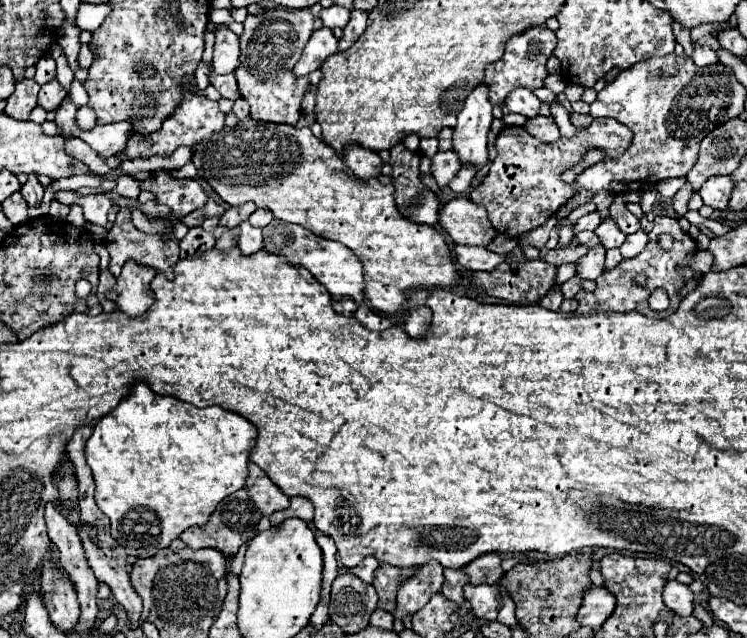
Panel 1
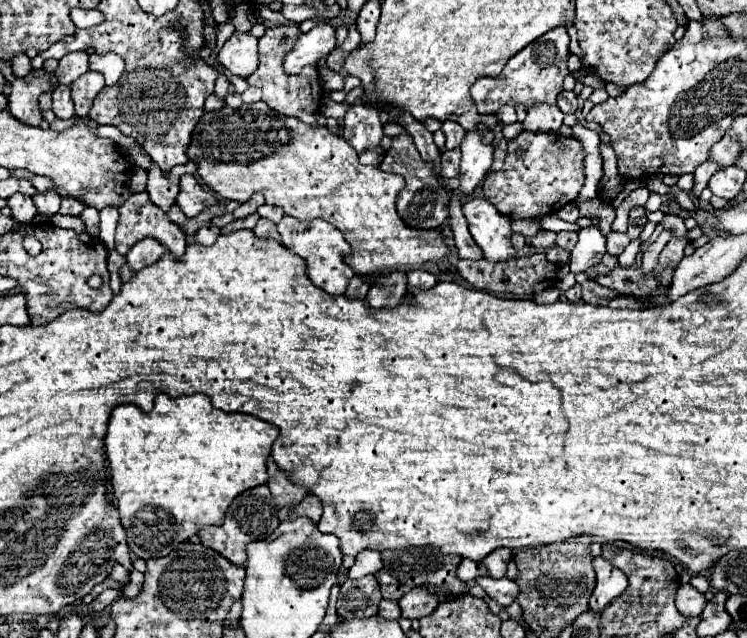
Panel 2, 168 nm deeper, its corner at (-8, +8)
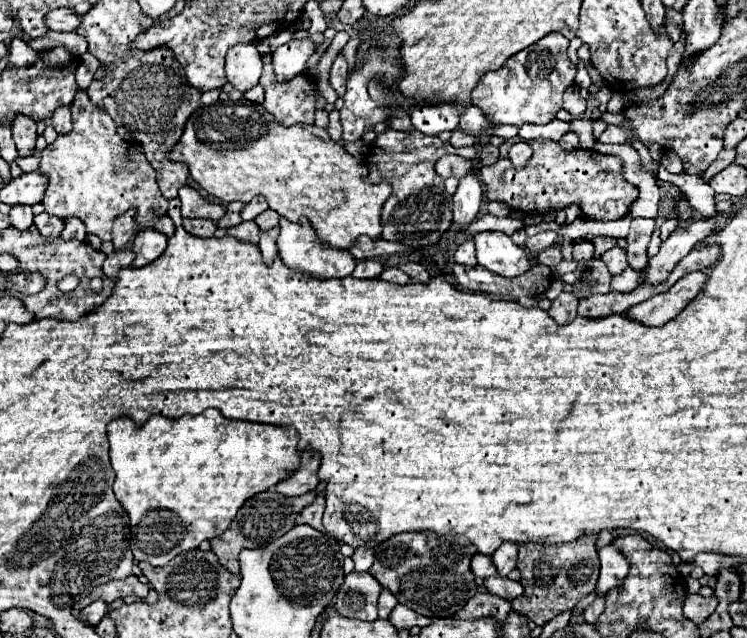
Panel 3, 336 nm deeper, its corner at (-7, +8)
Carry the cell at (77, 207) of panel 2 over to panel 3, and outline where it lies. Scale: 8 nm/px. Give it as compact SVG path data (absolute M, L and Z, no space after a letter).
M76 217L68 219L68 221L64 223L62 239L78 239L78 241L84 241L84 239L86 239L86 229L84 229L84 223L82 223L82 221L78 221Z

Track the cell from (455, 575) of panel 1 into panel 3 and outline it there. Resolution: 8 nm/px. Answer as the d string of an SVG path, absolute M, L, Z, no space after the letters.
M476 555L472 559L472 573L476 577L490 577L490 575L498 575L496 567L492 565L492 557L486 557L486 555Z

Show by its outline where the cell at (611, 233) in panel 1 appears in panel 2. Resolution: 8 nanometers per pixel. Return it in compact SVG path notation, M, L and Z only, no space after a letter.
M611 231L607 235L607 251L611 255L619 255L627 245L629 245L629 235L627 233L619 233L619 231Z

